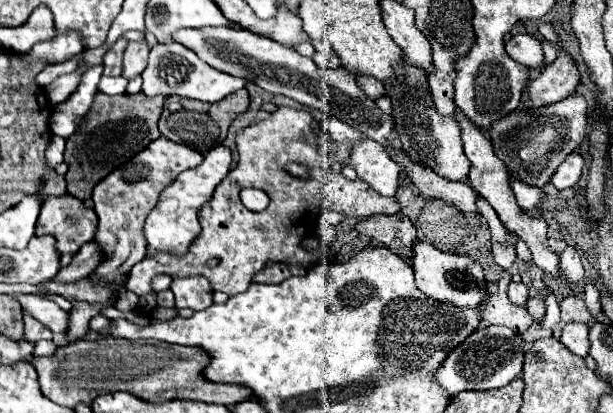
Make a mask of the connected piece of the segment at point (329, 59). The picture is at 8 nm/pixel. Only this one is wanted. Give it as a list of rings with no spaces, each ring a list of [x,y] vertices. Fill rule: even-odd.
[[[330,48],[330,52],[316,52],[314,62],[316,62],[320,68],[338,68],[338,64],[340,64],[340,60],[338,60],[338,56],[334,54],[332,48]]]

